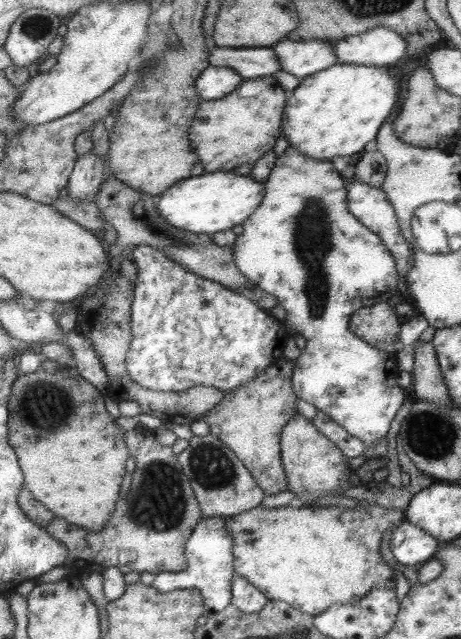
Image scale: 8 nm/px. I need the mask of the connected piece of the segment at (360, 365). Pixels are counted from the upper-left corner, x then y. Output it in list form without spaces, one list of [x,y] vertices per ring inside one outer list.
[[[287,147],[287,150],[275,159],[273,168],[268,174],[267,180],[263,183],[264,196],[260,200],[255,212],[249,215],[247,219],[241,223],[241,234],[235,237],[234,243],[231,245],[234,263],[239,271],[261,290],[271,294],[277,299],[278,305],[285,311],[284,327],[291,334],[297,334],[297,338],[301,345],[300,355],[293,360],[292,372],[292,388],[297,398],[312,404],[317,410],[324,412],[327,416],[332,417],[338,425],[341,425],[354,437],[363,441],[366,447],[376,445],[377,441],[389,428],[389,422],[393,420],[395,412],[399,410],[401,402],[403,402],[403,392],[401,388],[397,388],[395,380],[387,380],[387,374],[391,374],[391,368],[387,368],[387,360],[393,362],[393,354],[385,352],[381,349],[373,348],[363,338],[358,337],[349,328],[348,320],[355,314],[359,307],[371,306],[372,304],[385,303],[393,294],[395,294],[397,286],[398,274],[396,273],[395,258],[392,256],[383,243],[383,241],[363,225],[348,211],[347,205],[347,188],[346,183],[340,174],[335,171],[331,162],[325,160],[317,160],[311,156],[305,156],[304,153],[297,152],[296,148]]]

